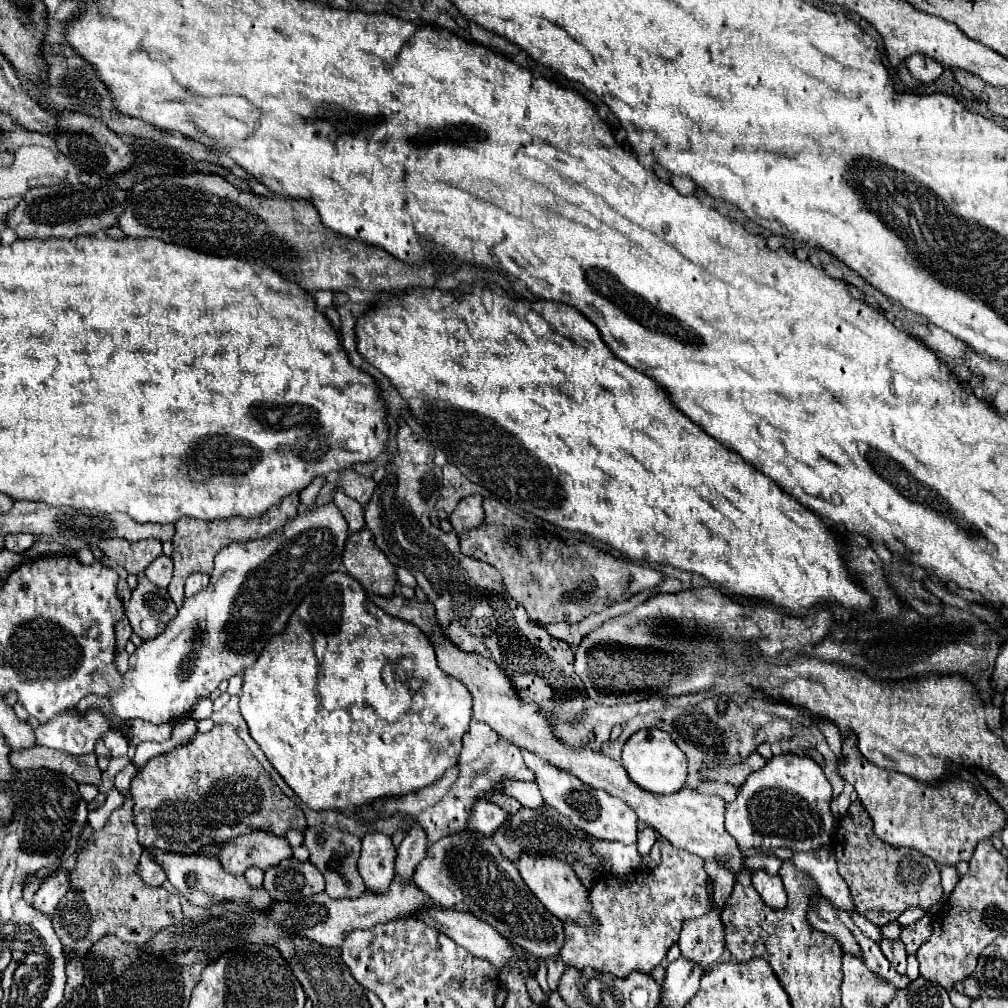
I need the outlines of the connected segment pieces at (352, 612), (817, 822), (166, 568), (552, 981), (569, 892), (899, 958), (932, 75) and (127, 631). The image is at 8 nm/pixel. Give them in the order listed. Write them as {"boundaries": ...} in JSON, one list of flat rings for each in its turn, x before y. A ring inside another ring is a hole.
{"boundaries":[[[332,573,332,583,314,591,292,615,290,623,286,625,286,635,276,635,268,641,266,649,260,653,254,667,244,671,244,685,240,695,240,713,250,727,252,739,260,745,272,767,282,775,282,779,292,787,292,791,314,811,326,809,348,809,348,807,362,807,382,797,396,797,406,795,410,791,418,791,436,779,440,779,446,769,456,767,460,751,462,751,462,737,468,731,470,717,472,717,472,697,468,689,456,681,448,679,448,675,438,667,436,653,428,637,412,623,390,617,388,613,380,613,374,617,366,607,366,593,358,581,352,581,348,573]],[[782,753,778,757,772,757,770,761,766,761,762,769,746,777,746,781,738,791,738,797,726,807,726,831,738,841,742,851,750,849,768,851,776,847,786,847,796,853,816,851,822,845,828,845,836,831,836,819,830,811,830,801,832,801,832,787,824,777,822,767,806,755]],[[160,555,158,559,154,559,154,561,146,567,144,575,146,575,154,585,158,585,158,587,168,587,170,579,172,579,172,559,166,557,166,555]],[[553,957,553,959,549,959,547,963,547,982,551,991,555,991,557,989,558,981,566,969,563,961,555,958,560,957]],[[522,855,516,861,516,867,518,867,522,879,526,881,526,885,530,887,530,891,560,921,564,921,564,923,580,923,582,927,596,927,598,925,598,919,592,915,592,903,588,901,590,891,582,885,578,875,574,873,574,869,566,861,560,861,556,857]],[[880,939,880,947,882,947,882,953,886,955,886,959,892,963,892,967,898,973,906,973,906,951,904,951,904,943,900,939,896,939,896,941]],[[920,53,910,55,906,59,906,67,910,69,912,77,922,83,930,83,930,81,938,79,944,71,942,63,936,63,936,59,928,59,928,55,920,55]],[[122,617,122,619,116,623,115,634,116,647,125,648,126,644,128,643,128,639,130,639,130,635,132,635,132,627,130,627,128,617]]]}

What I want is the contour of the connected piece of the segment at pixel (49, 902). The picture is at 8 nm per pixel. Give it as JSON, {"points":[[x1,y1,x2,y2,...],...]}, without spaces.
{"points":[[58,871,54,873,50,879,46,879,40,889,36,891,34,895,34,909,40,911,42,915,50,915,54,917,56,913,56,905,58,901,66,895,70,887,70,881,68,881,68,873,66,871]]}

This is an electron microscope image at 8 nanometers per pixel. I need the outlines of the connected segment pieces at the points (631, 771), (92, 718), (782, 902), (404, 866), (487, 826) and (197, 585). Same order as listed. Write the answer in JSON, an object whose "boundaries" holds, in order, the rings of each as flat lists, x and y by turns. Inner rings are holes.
{"boundaries":[[[640,729,622,747,622,767,628,777,644,791,656,795,676,793,686,781,686,757,672,741,672,737,660,729]],[[98,707,86,711,86,717,72,717,70,713,40,725,34,735,36,743,50,749,60,749,70,755,92,753,96,741,110,729,110,721]],[[756,869,752,871,752,885,760,893,760,897,766,901,766,905,774,909,786,907,786,891,778,875,768,875,764,869]],[[412,827,404,841,398,847,398,857,396,857,396,875,404,883,412,883,412,873,416,871,420,859,426,855,426,835,420,827]],[[478,801,470,811,466,829,472,829,472,831,484,833,484,835,492,835,508,817,510,815,506,811,502,811,500,807,496,807,494,803]],[[192,573,186,579,186,597,192,597,198,591,204,591,204,587,208,587,208,583,210,583,210,575,206,575,206,573]]]}

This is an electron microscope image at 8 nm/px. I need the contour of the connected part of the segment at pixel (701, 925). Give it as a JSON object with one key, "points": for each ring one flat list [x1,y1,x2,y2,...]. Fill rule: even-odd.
{"points":[[718,913,704,915,700,919,690,919,684,923,678,947,682,957,700,963,702,967,712,967,724,951,724,927]]}

